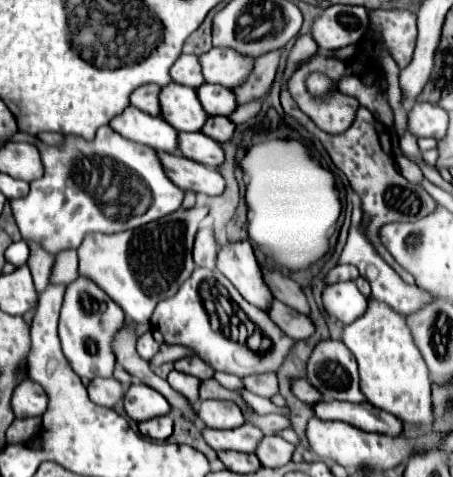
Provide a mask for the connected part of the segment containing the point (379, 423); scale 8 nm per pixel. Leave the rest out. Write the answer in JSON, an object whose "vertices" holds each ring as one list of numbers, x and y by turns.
{"vertices":[[320,400,320,402,312,404,312,412,320,420,342,420,342,422,352,424,366,432,380,432,380,434,388,434,388,436,398,436,402,432,402,422,396,416,392,416,368,402,352,404,352,402]]}

